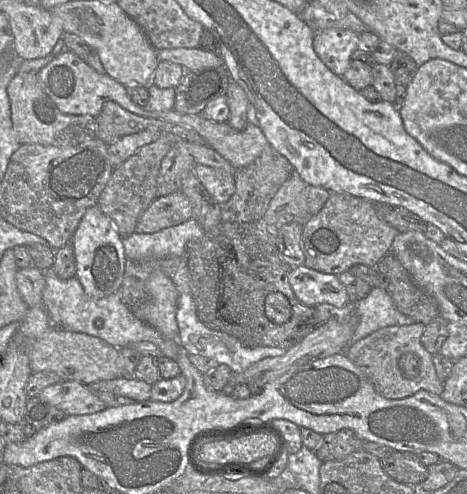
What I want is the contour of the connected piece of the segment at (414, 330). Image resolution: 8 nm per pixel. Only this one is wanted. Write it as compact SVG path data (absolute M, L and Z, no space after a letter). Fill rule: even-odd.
M412 323L404 326L387 326L381 328L354 343L346 352L354 365L373 383L376 391L388 399L402 399L425 390L440 396L444 383L437 377L433 355L421 343L425 324ZM405 353L413 353L420 360L420 373L416 378L402 375L398 362Z

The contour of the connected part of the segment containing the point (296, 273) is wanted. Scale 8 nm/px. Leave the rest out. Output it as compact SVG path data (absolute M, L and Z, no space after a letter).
M302 264L291 269L289 283L296 297L305 305L316 307L329 303L341 308L350 304L338 275L319 272Z

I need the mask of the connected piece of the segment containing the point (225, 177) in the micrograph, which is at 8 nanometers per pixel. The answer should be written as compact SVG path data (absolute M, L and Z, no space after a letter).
M197 163L194 166L194 172L210 196L219 205L226 203L234 194L236 185L233 173Z

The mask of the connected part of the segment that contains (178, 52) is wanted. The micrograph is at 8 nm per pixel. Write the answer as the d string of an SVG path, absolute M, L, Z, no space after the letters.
M169 48L157 51L159 61L170 61L181 65L186 71L195 71L223 65L220 55L196 48Z

